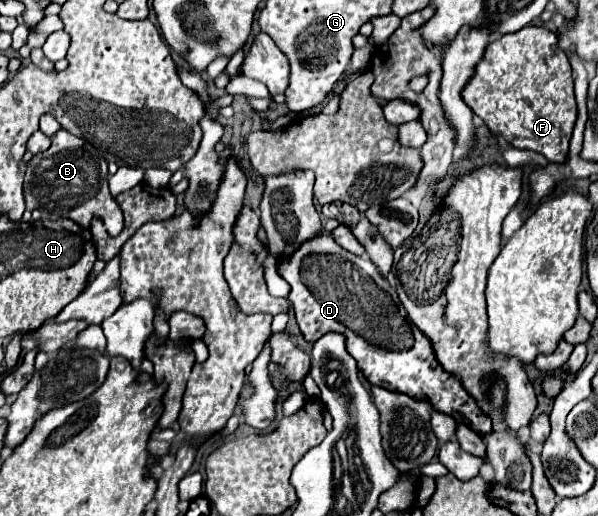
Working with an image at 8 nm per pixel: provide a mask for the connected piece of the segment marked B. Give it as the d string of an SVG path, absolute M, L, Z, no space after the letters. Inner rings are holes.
M60 129L52 137L52 145L44 153L34 155L26 165L28 165L28 169L26 169L26 175L24 175L24 199L26 199L26 209L28 211L34 211L34 209L48 211L48 213L52 211L58 217L72 219L74 223L78 223L84 229L90 229L92 219L98 217L98 219L102 219L102 223L104 223L110 237L118 237L122 233L122 229L124 229L122 209L110 197L110 191L108 191L108 165L106 165L102 153L94 145L90 145L88 141L84 141L80 137L70 135L64 129Z

